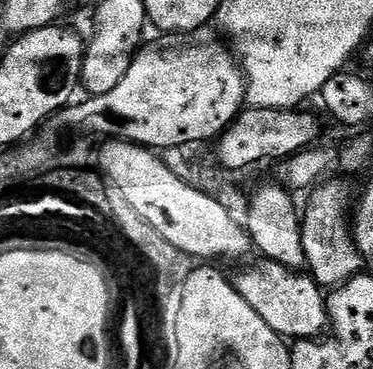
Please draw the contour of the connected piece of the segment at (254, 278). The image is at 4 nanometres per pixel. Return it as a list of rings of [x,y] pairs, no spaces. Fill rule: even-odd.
[[[258,259],[255,265],[232,277],[232,284],[248,307],[252,307],[252,311],[256,311],[256,315],[260,315],[260,319],[284,339],[294,337],[298,341],[308,341],[321,338],[327,332],[326,297],[313,277],[305,272],[289,269],[275,261]]]

